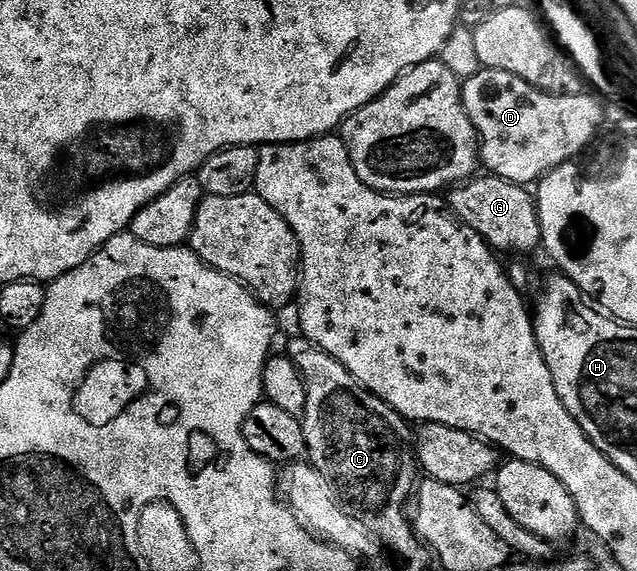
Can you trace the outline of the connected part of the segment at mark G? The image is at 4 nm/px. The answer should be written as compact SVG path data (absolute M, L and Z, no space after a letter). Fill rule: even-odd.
M478 174L449 189L448 208L459 220L472 226L472 230L476 230L495 253L534 252L542 248L538 201L529 187L513 184L493 174Z

